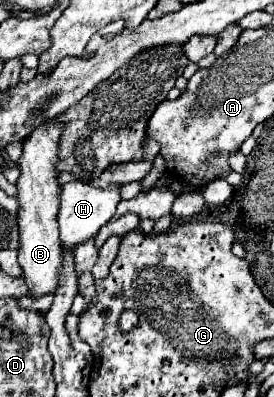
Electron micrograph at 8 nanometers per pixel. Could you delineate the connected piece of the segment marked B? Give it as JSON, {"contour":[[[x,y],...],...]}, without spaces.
{"contour":[[[46,121],[32,131],[32,135],[24,141],[24,153],[18,161],[20,179],[18,179],[18,227],[20,227],[20,249],[18,263],[24,271],[26,285],[32,293],[32,299],[38,299],[46,293],[54,293],[58,287],[58,271],[62,265],[62,243],[58,237],[58,199],[60,185],[56,181],[58,171],[54,163],[58,161],[58,123]]]}

